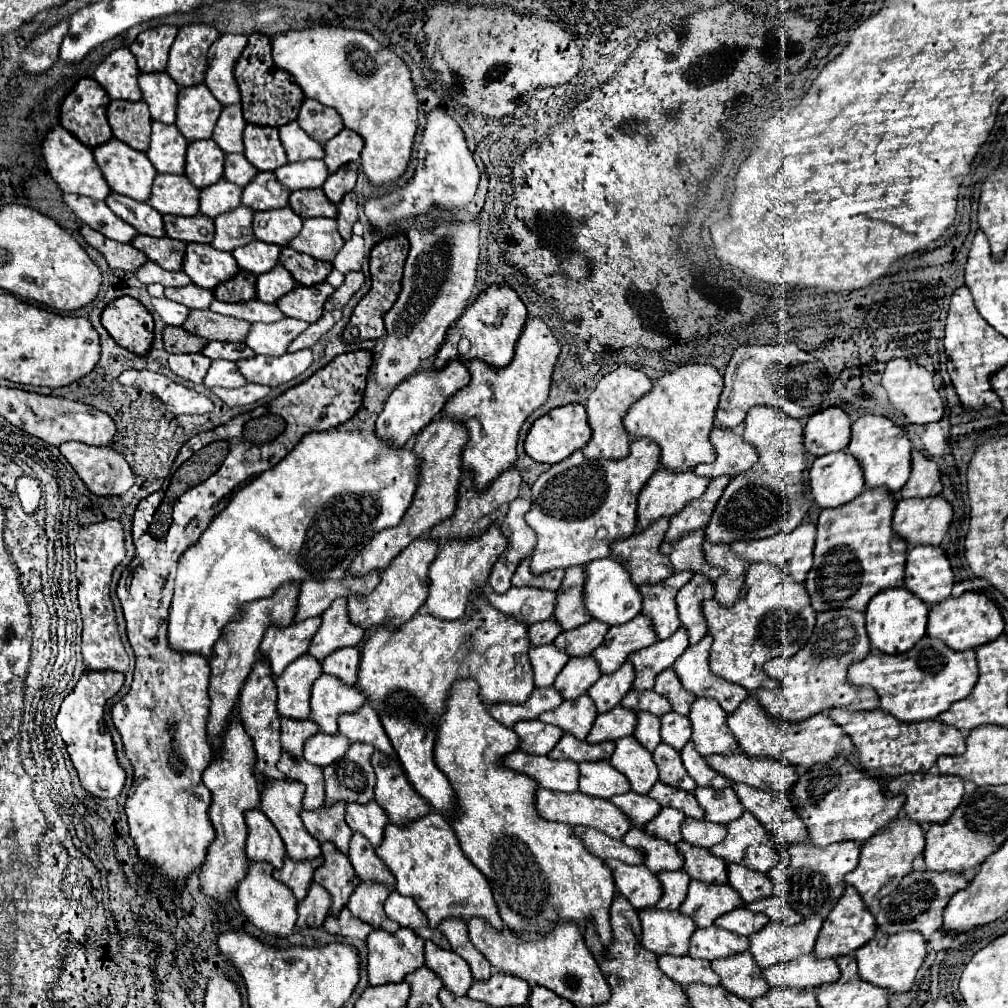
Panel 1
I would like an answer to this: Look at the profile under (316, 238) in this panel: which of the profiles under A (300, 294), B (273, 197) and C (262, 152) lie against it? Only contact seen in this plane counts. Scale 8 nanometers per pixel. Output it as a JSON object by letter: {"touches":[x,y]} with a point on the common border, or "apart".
{"A":"apart","B":"apart","C":"apart"}

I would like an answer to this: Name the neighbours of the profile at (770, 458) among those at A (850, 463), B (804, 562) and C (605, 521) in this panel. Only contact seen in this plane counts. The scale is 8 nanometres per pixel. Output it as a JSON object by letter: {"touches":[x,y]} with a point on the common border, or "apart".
{"A":{"touches":[809,492]},"B":{"touches":[769,535]},"C":"apart"}

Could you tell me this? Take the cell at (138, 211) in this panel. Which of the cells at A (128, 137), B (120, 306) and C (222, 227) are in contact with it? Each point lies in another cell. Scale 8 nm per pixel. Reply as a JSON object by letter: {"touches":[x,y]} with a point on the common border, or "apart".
{"A":"apart","B":"apart","C":"apart"}

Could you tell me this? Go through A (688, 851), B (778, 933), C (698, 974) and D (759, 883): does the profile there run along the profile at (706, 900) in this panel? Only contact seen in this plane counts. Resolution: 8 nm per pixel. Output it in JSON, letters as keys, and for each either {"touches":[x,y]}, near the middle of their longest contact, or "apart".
{"A":{"touches":[709,883]},"B":"apart","C":"apart","D":{"touches":[737,892]}}

